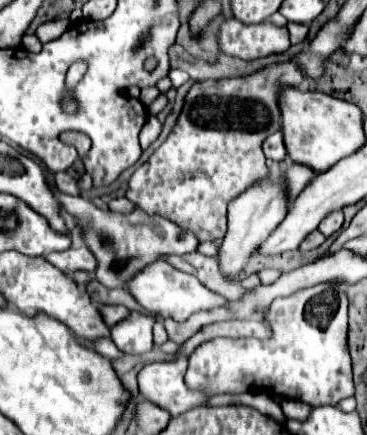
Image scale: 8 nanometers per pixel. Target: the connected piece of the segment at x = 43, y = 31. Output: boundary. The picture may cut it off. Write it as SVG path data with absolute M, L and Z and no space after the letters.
M51 20L51 22L45 22L45 24L41 24L39 28L37 28L37 38L41 40L41 42L49 42L49 40L55 40L55 38L59 38L67 28L69 28L69 20Z

